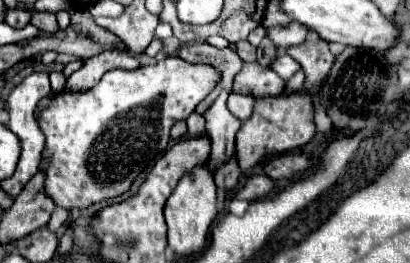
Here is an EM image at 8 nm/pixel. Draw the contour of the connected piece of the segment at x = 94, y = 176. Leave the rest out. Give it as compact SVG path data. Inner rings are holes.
M171 56L171 58L165 58L165 60L159 60L155 64L149 64L149 66L141 66L137 70L109 70L101 82L97 86L93 86L91 90L85 90L85 92L69 92L69 90L63 90L59 94L55 94L55 98L51 100L49 106L45 108L37 108L35 110L35 118L39 122L39 128L43 130L47 142L45 142L45 150L43 150L43 160L41 160L41 166L39 170L45 170L45 194L55 202L55 206L61 206L65 210L73 210L73 208L87 208L95 202L101 202L101 200L111 200L111 198L117 198L121 194L125 194L131 184L135 182L135 178L161 154L167 150L169 146L169 130L171 126L177 122L177 120L187 120L187 116L197 108L197 104L215 88L219 80L219 74L207 66L207 64L189 64L177 56Z

